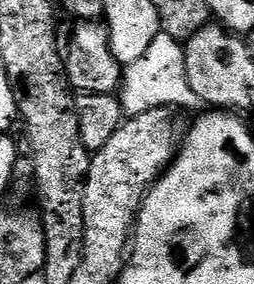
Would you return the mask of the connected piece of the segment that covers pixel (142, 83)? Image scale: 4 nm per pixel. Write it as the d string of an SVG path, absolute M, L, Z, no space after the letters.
M162 30L154 37L145 55L140 60L126 67L122 75L122 84L119 88L119 99L126 117L141 115L158 109L164 109L173 104L185 108L197 109L202 105L197 92L189 87L188 77L185 75L184 45L176 41Z

